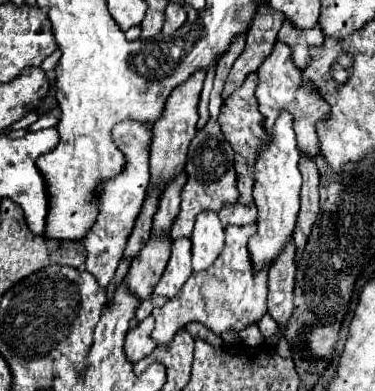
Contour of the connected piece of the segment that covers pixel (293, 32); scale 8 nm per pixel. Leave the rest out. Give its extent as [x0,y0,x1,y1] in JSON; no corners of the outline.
[278,21,324,69]

